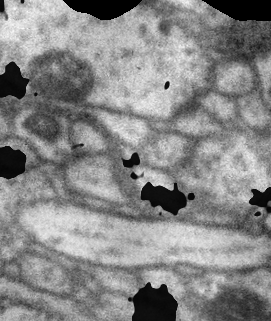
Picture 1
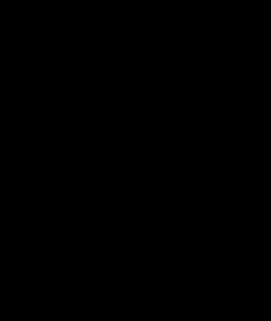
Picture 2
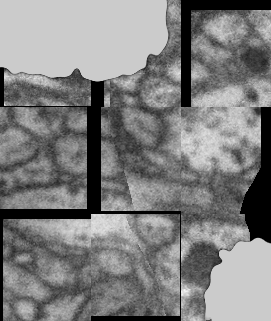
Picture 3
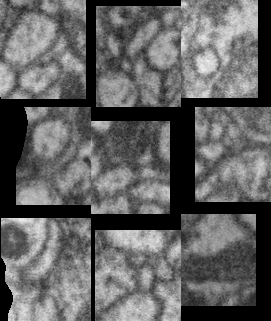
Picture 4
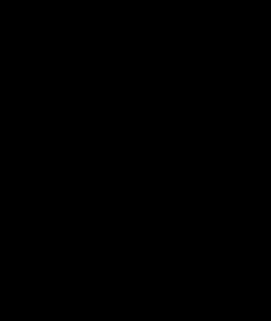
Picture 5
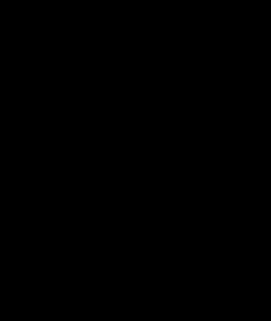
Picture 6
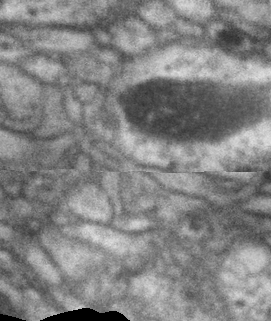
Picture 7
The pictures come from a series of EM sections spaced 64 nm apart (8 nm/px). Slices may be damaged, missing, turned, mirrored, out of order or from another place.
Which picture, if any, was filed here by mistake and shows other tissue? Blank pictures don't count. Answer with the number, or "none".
4

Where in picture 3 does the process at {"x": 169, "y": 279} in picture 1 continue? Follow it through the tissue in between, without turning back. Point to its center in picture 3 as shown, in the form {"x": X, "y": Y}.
{"x": 156, "y": 229}

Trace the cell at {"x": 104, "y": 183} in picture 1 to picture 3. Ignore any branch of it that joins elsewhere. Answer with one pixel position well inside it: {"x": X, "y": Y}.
{"x": 82, "y": 157}

